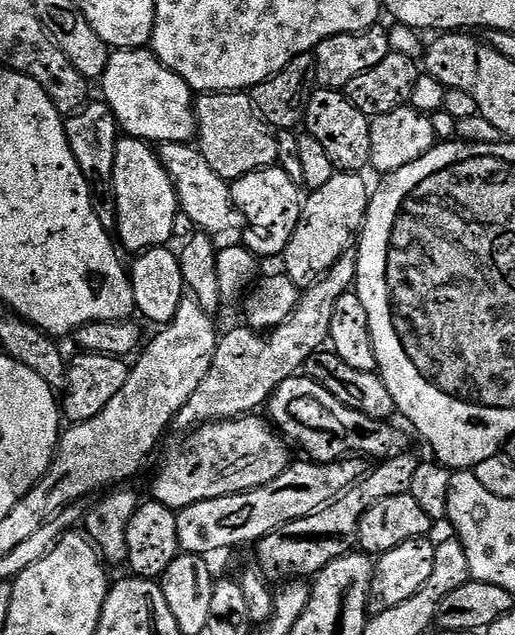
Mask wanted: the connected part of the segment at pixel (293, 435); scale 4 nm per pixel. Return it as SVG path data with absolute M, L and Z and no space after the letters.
M295 376L284 380L274 389L274 395L272 395L268 403L269 410L269 421L295 447L298 445L306 453L303 455L309 456L315 462L337 462L339 458L345 458L353 454L358 456L371 454L374 460L382 460L387 456L401 454L407 449L404 431L390 426L394 424L391 424L389 421L366 416L364 412L356 412L352 408L348 408L348 404L340 404L340 400L336 400L336 396L332 396L332 392L328 392L328 388L324 388L319 382L314 381L313 378Z

